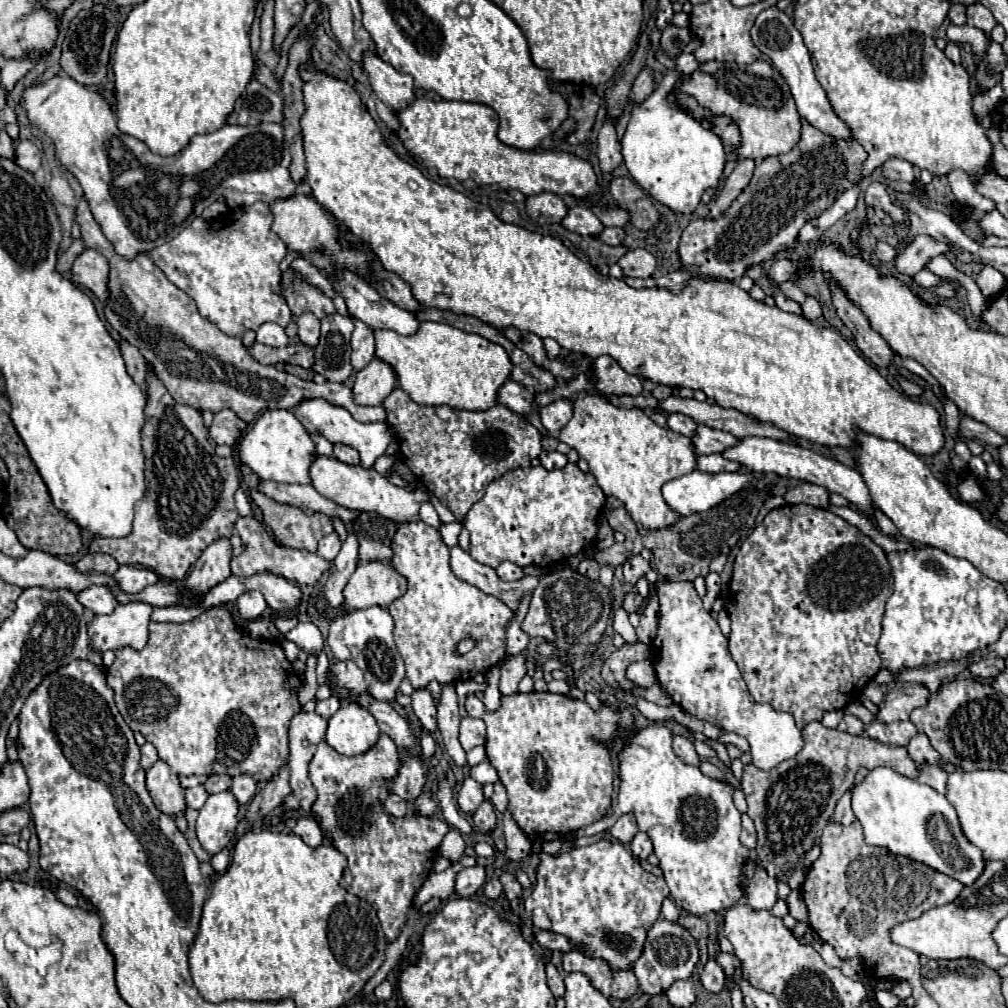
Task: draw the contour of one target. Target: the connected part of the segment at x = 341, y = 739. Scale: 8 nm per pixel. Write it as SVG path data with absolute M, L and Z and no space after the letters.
M343 703L329 719L327 743L341 755L361 755L371 749L381 731L375 717L357 703Z

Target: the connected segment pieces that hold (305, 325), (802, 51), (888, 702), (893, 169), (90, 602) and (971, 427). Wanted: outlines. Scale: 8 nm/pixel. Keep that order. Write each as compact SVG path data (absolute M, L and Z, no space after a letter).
M303 313L301 317L295 319L299 331L297 337L301 343L315 347L319 343L319 319L313 313Z
M769 7L765 11L759 13L755 25L751 27L749 31L751 35L751 41L753 45L765 53L775 69L785 77L785 81L789 83L789 89L795 97L795 103L797 103L797 111L801 117L805 117L811 125L815 125L817 129L821 129L823 133L827 135L833 135L833 137L839 137L839 139L847 139L851 137L851 131L847 129L847 125L835 115L831 103L827 101L827 95L823 91L823 87L819 85L815 73L813 73L813 65L811 65L811 55L803 43L803 37L801 33L795 29L793 21L779 9L779 7Z
M923 685L895 687L885 695L885 701L879 707L875 721L893 723L893 721L909 719L911 709L915 709L915 705L923 705L923 701L927 701L927 697L931 697L931 693L927 693L927 689L923 689Z
M895 157L887 159L881 169L883 169L883 175L891 181L909 181L909 183L915 181L915 169L905 159L895 159Z
M91 585L81 593L77 593L77 597L79 597L79 603L91 609L93 613L113 613L113 609L119 605L119 601L115 599L113 587L109 585Z
M971 417L961 419L961 437L963 439L977 439L981 443L989 443L995 449L999 449L1007 443L1007 439L1003 439L999 433L995 433L993 429L989 429L987 425L983 425L979 421L973 421Z

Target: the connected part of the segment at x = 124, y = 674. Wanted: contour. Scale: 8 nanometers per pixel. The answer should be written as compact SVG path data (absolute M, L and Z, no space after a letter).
M211 607L209 611L205 611L201 617L189 621L189 623L151 623L149 625L149 641L141 651L135 651L133 647L121 647L115 651L115 661L113 665L107 669L107 687L113 689L115 693L115 703L119 713L123 715L123 719L127 721L127 725L133 731L139 731L149 743L155 745L159 759L165 761L171 771L175 775L251 775L257 783L267 783L273 779L273 775L277 775L277 771L289 761L289 721L291 717L301 711L301 705L297 701L297 691L301 687L299 675L293 671L291 661L287 661L281 645L277 643L267 643L267 641L255 641L251 637L247 637L243 631L239 631L235 627L235 621L231 617L231 613L227 609L219 609L219 607Z

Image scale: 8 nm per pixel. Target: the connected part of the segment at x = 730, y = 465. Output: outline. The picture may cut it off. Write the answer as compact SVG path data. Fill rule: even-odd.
M715 453L715 455L699 455L697 469L705 473L721 473L721 471L739 471L741 465L737 461L725 459L721 453Z

